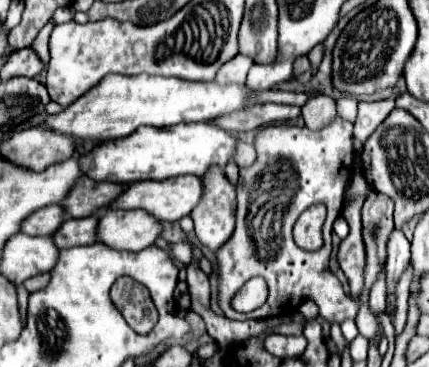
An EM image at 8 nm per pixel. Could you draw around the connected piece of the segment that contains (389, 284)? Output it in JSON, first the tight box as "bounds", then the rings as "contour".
{"bounds":[386,230,411,322],"contour":[[[394,230],[388,242],[388,260],[386,260],[386,316],[394,322],[396,318],[396,286],[411,257],[411,244],[400,230]]]}

